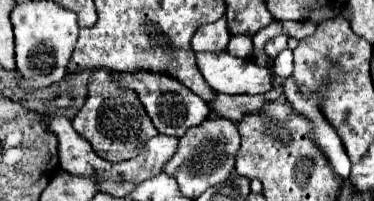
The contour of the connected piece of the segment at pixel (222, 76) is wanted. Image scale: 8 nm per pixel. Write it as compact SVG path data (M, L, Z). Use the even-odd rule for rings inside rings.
M228 52L220 54L196 54L198 68L206 82L222 94L266 94L272 88L272 72L264 66L256 66L250 58L234 58Z

